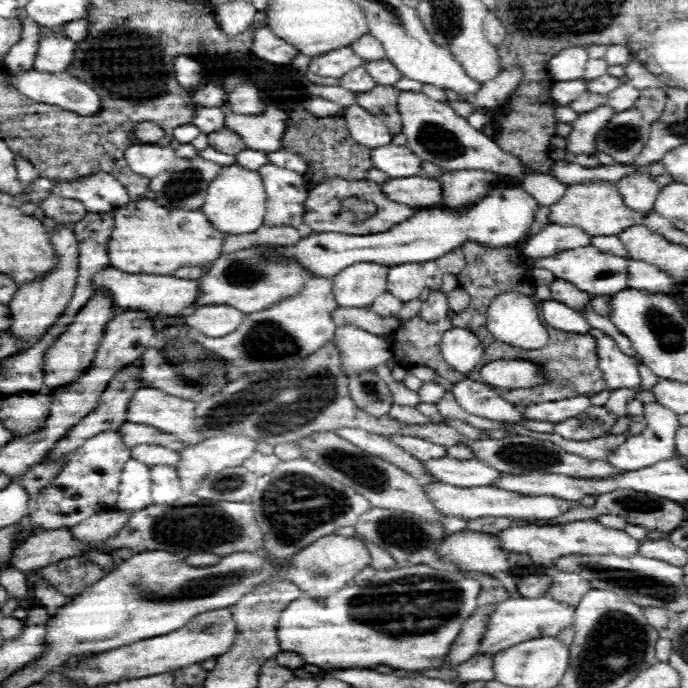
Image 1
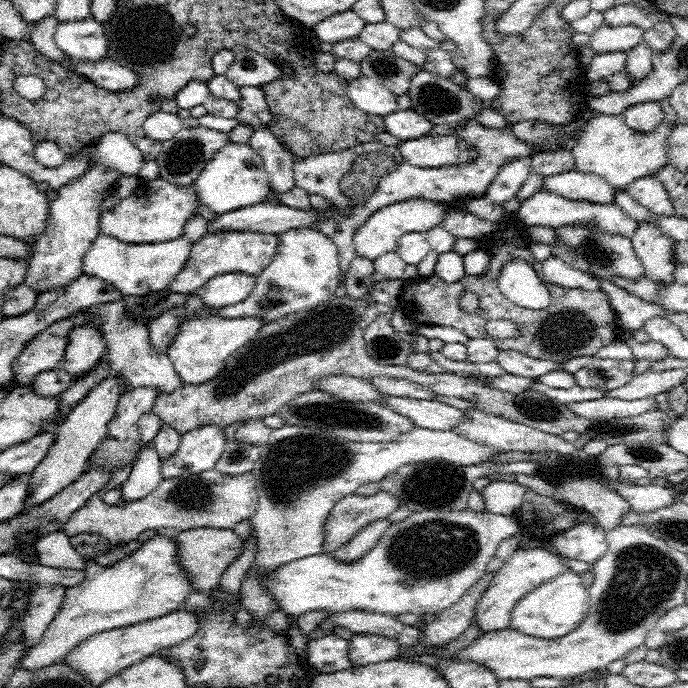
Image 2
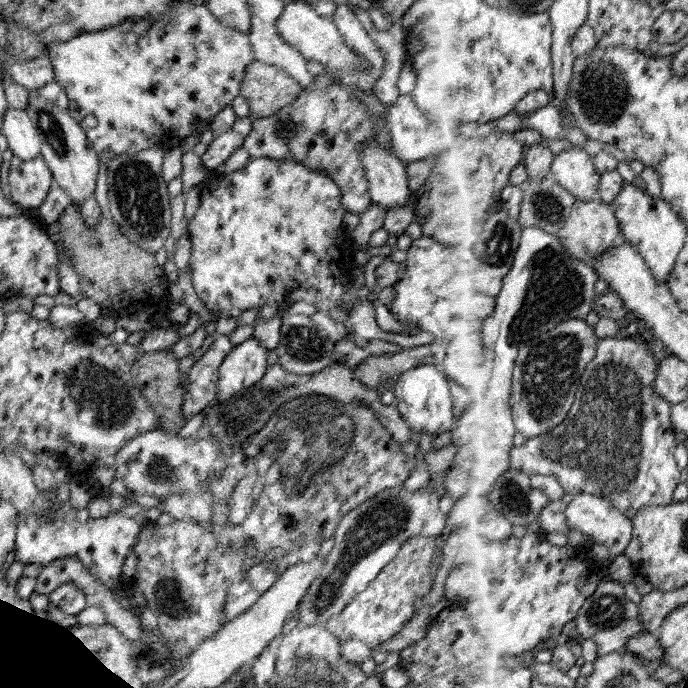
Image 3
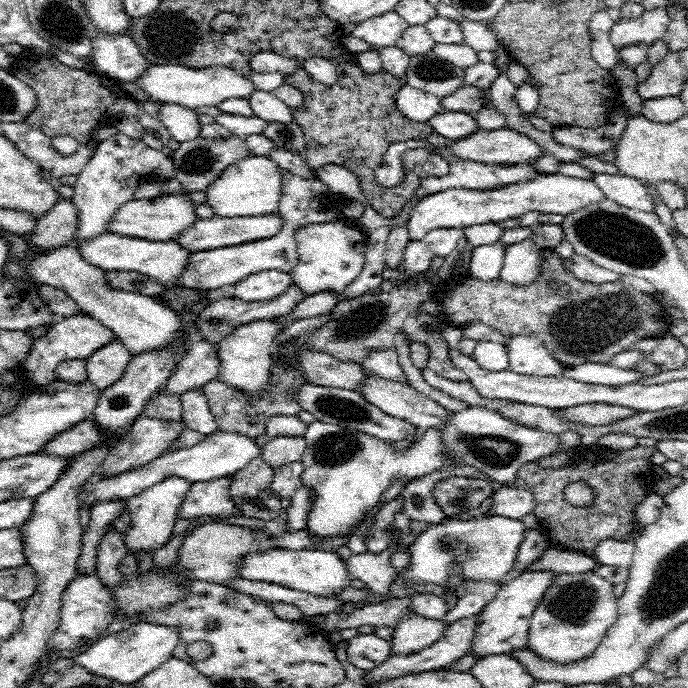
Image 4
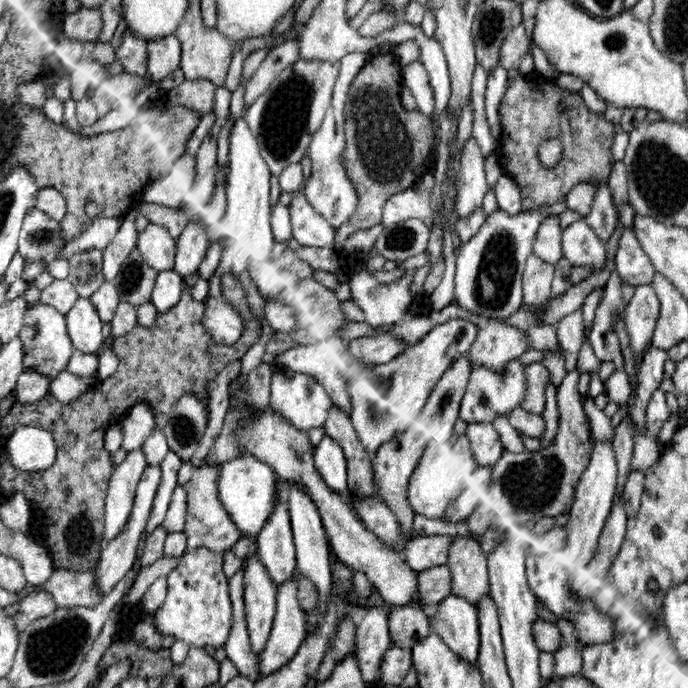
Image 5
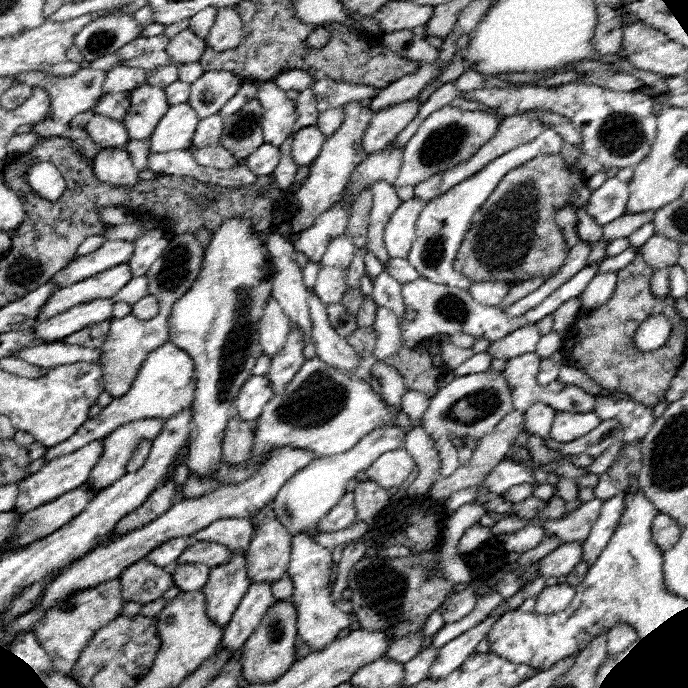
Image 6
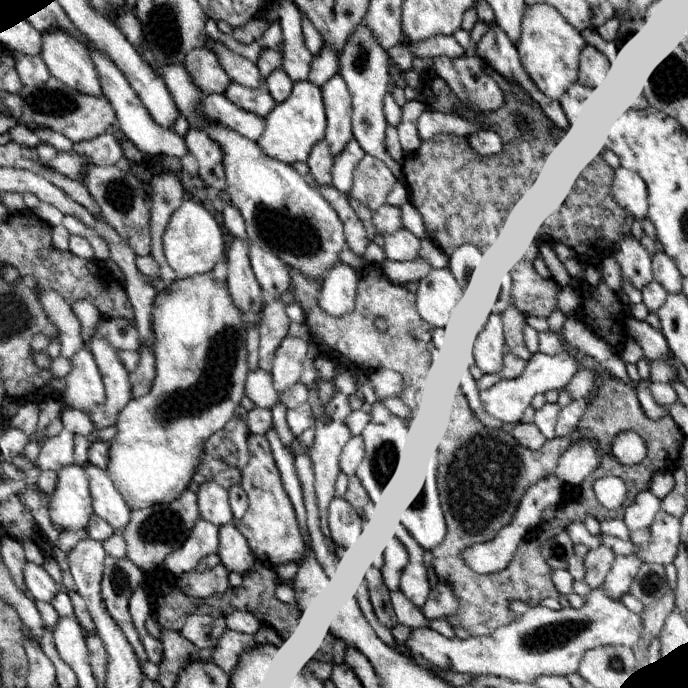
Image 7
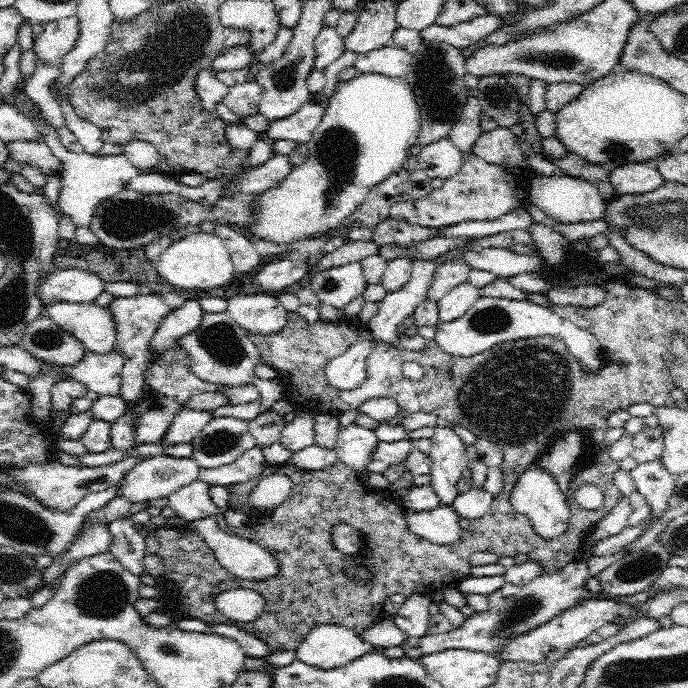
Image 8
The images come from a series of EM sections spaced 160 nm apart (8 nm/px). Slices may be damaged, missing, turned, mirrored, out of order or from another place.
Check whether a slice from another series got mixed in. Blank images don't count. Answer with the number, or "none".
3

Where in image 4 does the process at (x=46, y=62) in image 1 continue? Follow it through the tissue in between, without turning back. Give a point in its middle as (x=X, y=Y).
(x=114, y=55)

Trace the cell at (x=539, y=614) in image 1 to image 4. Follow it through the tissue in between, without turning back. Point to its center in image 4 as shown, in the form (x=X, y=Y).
(x=504, y=626)

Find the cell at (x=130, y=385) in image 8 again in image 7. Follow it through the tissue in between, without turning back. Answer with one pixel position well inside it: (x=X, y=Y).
(x=203, y=148)

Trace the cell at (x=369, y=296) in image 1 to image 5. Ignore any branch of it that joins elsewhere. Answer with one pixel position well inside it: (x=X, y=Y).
(x=248, y=209)

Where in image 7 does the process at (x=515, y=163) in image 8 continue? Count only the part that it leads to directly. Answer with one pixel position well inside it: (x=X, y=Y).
(x=234, y=549)

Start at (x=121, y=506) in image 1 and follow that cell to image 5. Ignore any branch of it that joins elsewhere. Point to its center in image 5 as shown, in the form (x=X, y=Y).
(x=550, y=583)

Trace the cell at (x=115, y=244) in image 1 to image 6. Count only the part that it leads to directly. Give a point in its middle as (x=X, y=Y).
(x=70, y=472)

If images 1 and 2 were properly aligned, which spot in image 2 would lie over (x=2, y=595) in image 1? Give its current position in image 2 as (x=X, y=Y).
(x=23, y=574)

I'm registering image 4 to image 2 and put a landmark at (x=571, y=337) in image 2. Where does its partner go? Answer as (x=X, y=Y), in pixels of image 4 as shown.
(x=607, y=332)

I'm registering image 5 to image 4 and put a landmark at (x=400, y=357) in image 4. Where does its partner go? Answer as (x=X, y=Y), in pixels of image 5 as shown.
(x=403, y=328)

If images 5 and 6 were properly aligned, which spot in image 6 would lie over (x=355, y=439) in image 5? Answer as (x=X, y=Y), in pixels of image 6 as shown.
(x=279, y=404)

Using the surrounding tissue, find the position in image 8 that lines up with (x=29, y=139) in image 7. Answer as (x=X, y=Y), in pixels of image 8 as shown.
(x=21, y=159)

